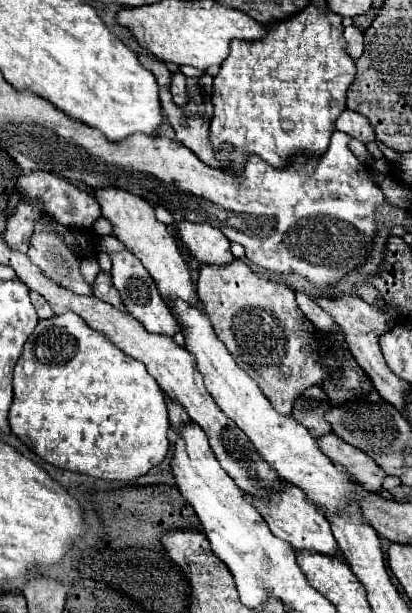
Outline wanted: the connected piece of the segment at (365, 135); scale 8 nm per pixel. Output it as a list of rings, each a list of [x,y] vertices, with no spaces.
[[[350,110],[342,112],[336,120],[336,130],[340,130],[340,132],[344,132],[364,144],[374,142],[374,130],[372,130],[370,122],[358,112],[350,112]]]

